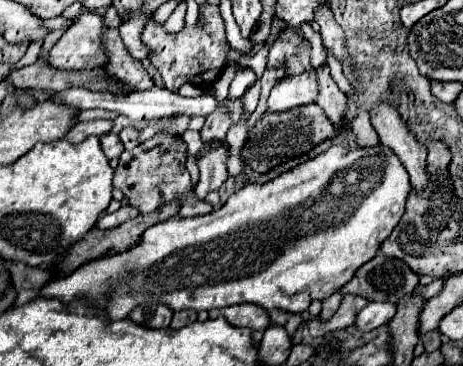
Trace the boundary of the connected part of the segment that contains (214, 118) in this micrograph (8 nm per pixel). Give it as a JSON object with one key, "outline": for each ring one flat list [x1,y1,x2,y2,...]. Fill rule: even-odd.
{"outline":[[216,108,214,112,208,114,206,124,204,124,204,128,200,130,202,140,204,140,204,142,206,142,206,140,224,140,230,126,232,126,232,120,230,120,226,108]]}

